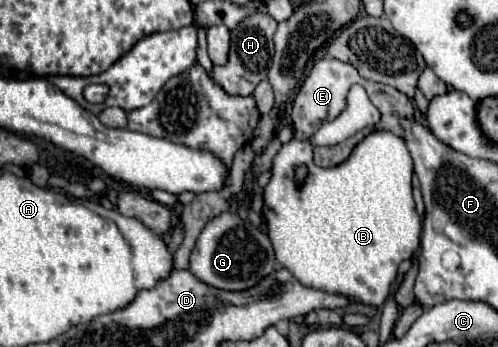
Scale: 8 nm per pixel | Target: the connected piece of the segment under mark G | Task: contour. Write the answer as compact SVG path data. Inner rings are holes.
M224 212L210 220L198 236L190 254L190 272L204 284L220 290L242 292L254 288L262 278L274 272L274 250L270 238L248 220Z

